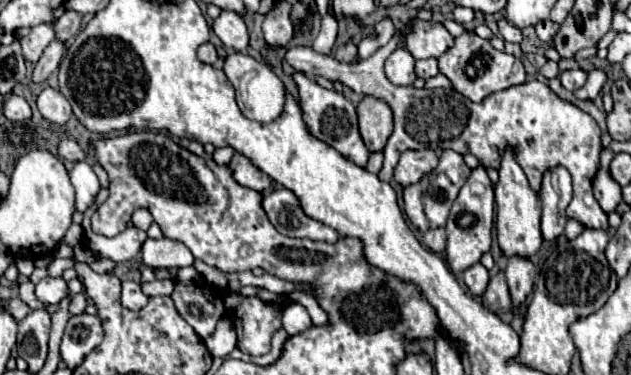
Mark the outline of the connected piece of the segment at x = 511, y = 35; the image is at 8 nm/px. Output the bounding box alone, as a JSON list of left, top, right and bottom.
[498,19,522,43]

